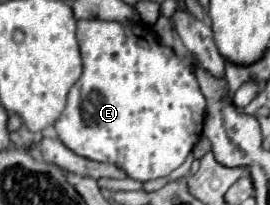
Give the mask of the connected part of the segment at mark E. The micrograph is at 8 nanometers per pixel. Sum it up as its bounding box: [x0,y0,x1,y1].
[55,19,206,183]

